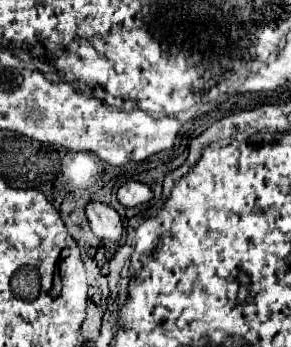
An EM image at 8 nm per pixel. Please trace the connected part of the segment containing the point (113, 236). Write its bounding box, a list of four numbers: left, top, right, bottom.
[85,200,123,240]

